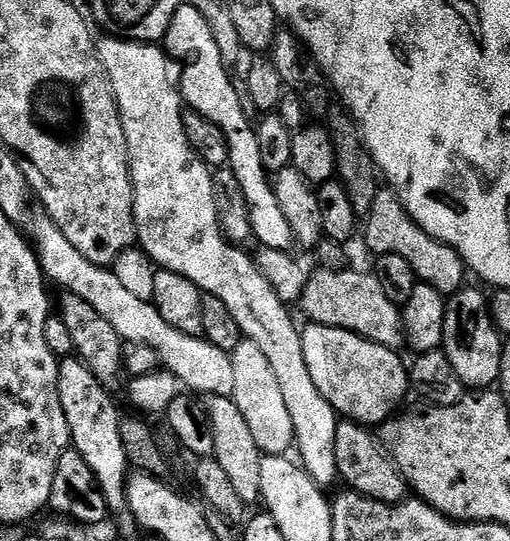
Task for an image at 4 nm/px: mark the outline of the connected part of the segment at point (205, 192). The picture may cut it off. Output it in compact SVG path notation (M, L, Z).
M103 35L98 38L97 48L99 50L99 58L103 64L103 70L107 72L107 78L111 84L111 89L115 92L115 102L119 108L119 118L123 124L125 131L125 143L127 144L127 160L131 163L131 182L135 188L135 236L137 238L138 248L142 249L160 270L168 269L177 275L181 275L185 279L189 279L199 288L200 293L221 299L221 303L225 303L225 308L229 310L229 315L233 315L233 320L237 323L237 327L244 335L246 340L254 343L259 350L265 355L265 359L269 359L269 368L273 371L273 376L277 378L277 388L281 390L281 399L285 399L285 411L289 411L289 419L293 419L293 435L295 436L294 449L301 453L304 460L304 471L306 471L320 489L330 490L330 485L334 481L340 480L339 472L337 471L337 427L341 420L335 408L329 403L329 399L325 399L325 395L321 395L321 391L317 391L317 383L313 383L313 375L309 375L309 367L305 364L305 355L303 354L303 334L300 326L295 326L295 321L291 318L288 302L283 301L277 295L277 291L273 291L273 287L269 287L265 275L261 275L261 271L255 265L254 256L246 248L233 245L228 241L223 234L223 229L219 225L219 212L217 211L217 198L215 195L215 179L212 170L206 163L200 159L193 151L193 147L189 143L189 139L185 135L185 127L183 126L183 115L185 112L184 106L181 104L181 93L177 88L176 82L171 81L171 69L167 66L169 57L166 52L158 44L144 43L142 41L125 41L118 37Z

